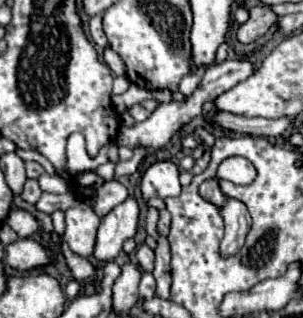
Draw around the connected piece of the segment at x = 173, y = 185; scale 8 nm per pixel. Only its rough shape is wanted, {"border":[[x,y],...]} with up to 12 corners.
{"border":[[172,161],[148,167],[142,197],[178,197],[178,167]]}

